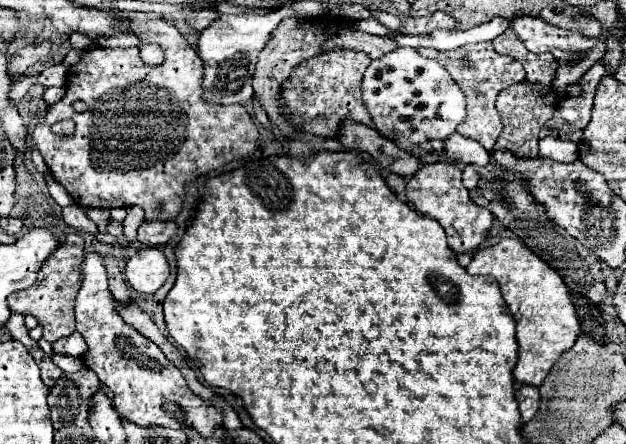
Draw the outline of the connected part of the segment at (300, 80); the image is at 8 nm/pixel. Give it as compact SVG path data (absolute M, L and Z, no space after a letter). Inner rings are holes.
M329 51L297 65L297 77L289 77L283 83L283 99L287 103L287 119L303 125L307 133L321 137L335 137L345 117L371 125L371 117L363 107L361 79L371 59L357 51Z

